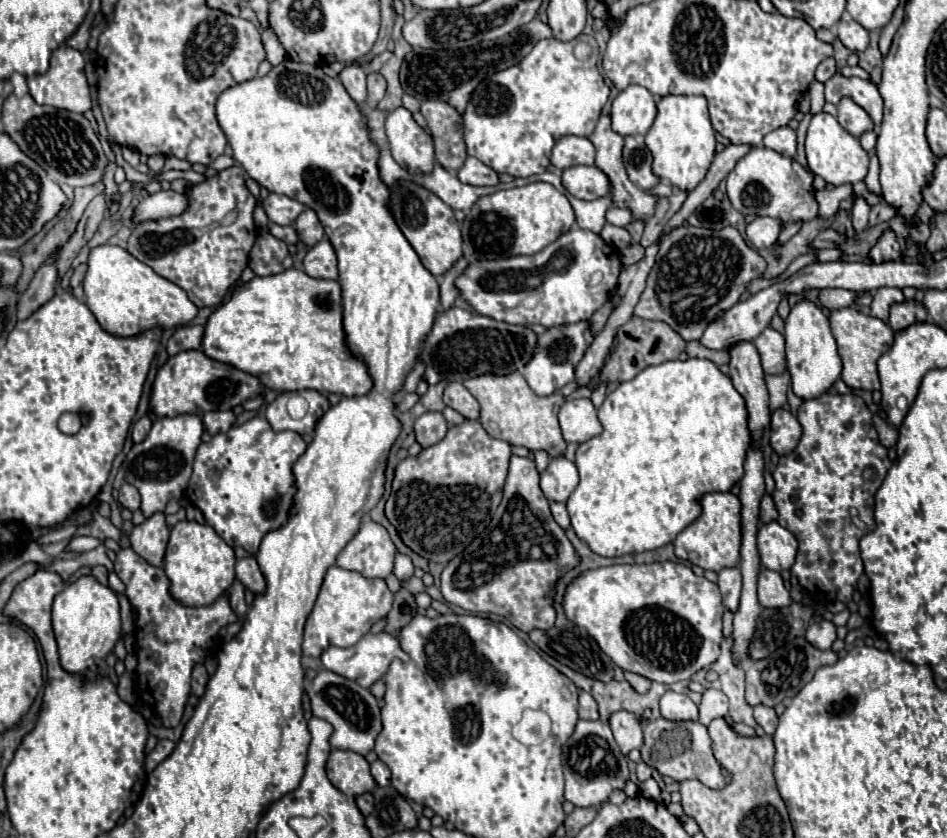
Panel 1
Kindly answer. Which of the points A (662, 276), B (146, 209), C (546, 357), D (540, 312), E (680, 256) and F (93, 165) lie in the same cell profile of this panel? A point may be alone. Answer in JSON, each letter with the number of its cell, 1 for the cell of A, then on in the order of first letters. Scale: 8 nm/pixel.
{"A":1,"B":2,"C":3,"D":4,"E":1,"F":5}

